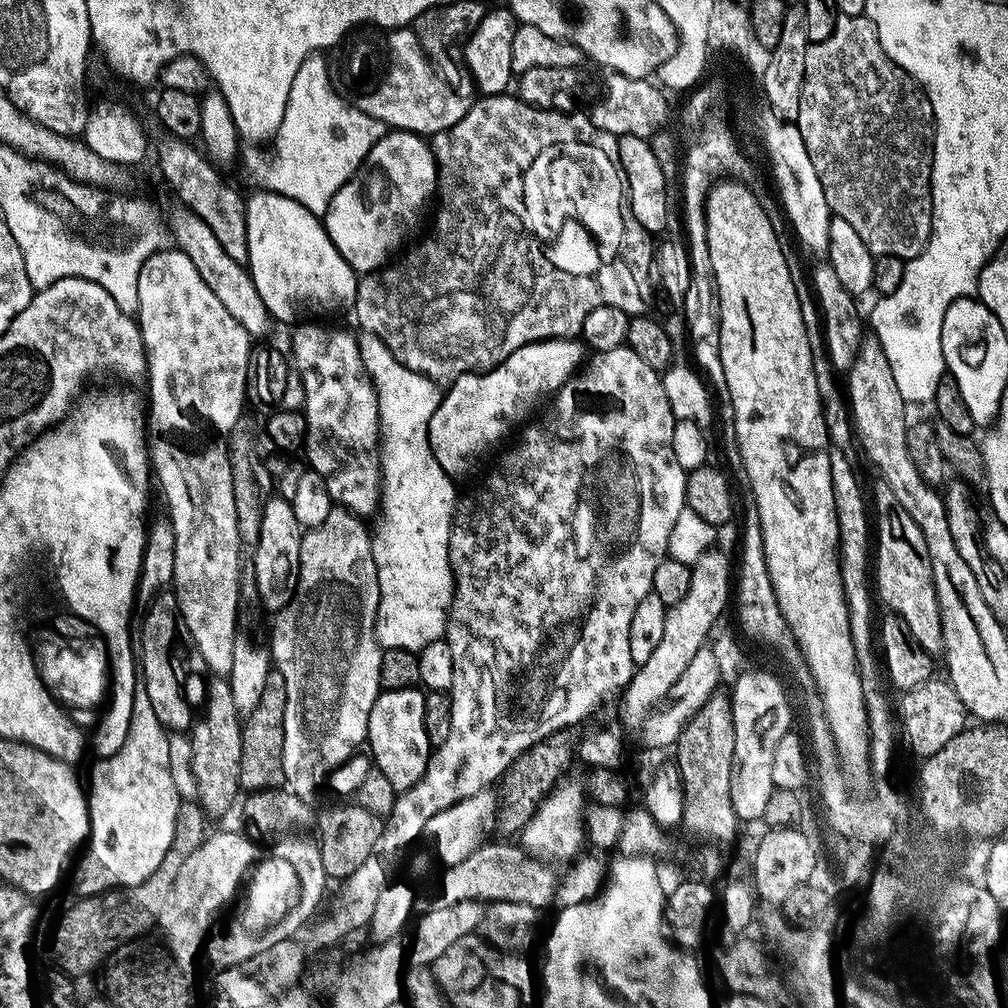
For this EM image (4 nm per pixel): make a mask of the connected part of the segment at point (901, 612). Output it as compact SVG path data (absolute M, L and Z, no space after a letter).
M883 482L877 483L876 516L874 512L874 592L889 613L901 616L906 626L910 626L914 638L918 638L925 650L943 653L940 603L936 597L934 570L930 570L926 538L922 538L918 522L914 522L898 503L898 498L894 498L894 490Z

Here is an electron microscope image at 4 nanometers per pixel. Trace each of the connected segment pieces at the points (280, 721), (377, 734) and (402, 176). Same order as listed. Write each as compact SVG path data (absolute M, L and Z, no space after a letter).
M275 670L269 671L266 678L266 690L262 690L262 698L258 706L246 718L242 734L242 762L240 763L240 786L245 793L278 788L285 783L282 750L284 746L284 715L286 714L286 682L282 682L282 674Z
M419 687L381 691L370 710L366 744L372 747L370 755L376 768L386 774L397 794L410 790L419 782L433 751L432 743L426 738L424 697L425 693Z
M388 130L385 131L384 137L379 140L376 144L372 145L372 148L368 151L368 159L366 161L367 167L377 168L380 171L381 180L378 177L372 176L368 177L364 170L361 170L356 173L352 179L347 180L343 186L336 191L334 194L334 198L330 202L330 206L328 207L328 211L324 213L322 217L322 223L324 229L328 232L328 237L330 238L330 242L334 242L334 246L338 250L338 254L342 254L342 258L346 258L346 262L356 273L363 274L366 272L375 272L384 267L385 264L389 263L393 259L394 253L392 251L395 250L396 247L399 246L400 243L403 242L404 239L407 238L408 235L412 232L412 227L415 226L416 223L420 220L420 211L423 210L424 207L429 204L430 201L436 195L436 159L434 158L434 154L432 153L431 143L423 135L414 132L407 131L399 131L399 130Z

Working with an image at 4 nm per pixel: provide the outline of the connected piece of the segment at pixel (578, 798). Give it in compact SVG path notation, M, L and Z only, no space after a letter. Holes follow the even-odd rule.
M565 778L553 788L552 793L538 806L538 810L530 818L530 822L518 834L519 847L529 857L546 862L564 860L571 862L585 851L586 845L586 803L585 785L580 780ZM584 848L584 849L583 849Z

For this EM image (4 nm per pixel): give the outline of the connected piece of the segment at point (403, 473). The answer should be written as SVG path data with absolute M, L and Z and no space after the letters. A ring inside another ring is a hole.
M361 331L358 339L360 341L360 353L362 354L362 362L366 366L366 370L372 379L374 390L378 394L378 410L380 411L380 438L382 441L382 451L380 454L380 478L382 481L382 491L380 494L380 507L378 509L378 521L380 525L374 528L372 536L372 553L374 554L374 562L378 570L378 584L380 586L380 609L378 610L378 619L376 619L376 637L380 643L381 649L397 648L398 650L410 650L419 654L424 647L430 645L435 640L441 639L445 635L448 626L448 612L452 607L452 595L456 591L456 580L452 576L452 562L450 560L450 534L452 533L452 517L456 511L458 503L458 495L456 496L456 488L452 485L453 477L448 474L446 469L439 464L439 460L433 452L432 441L429 440L429 432L431 430L431 419L434 418L435 411L441 402L442 392L435 380L426 378L422 374L418 374L414 370L410 370L402 362L398 362L398 358L394 358L394 354L390 354L390 350L378 337L369 332ZM404 520L428 520L424 524L424 528L411 528ZM432 520L440 520L440 528L436 528L436 524Z

